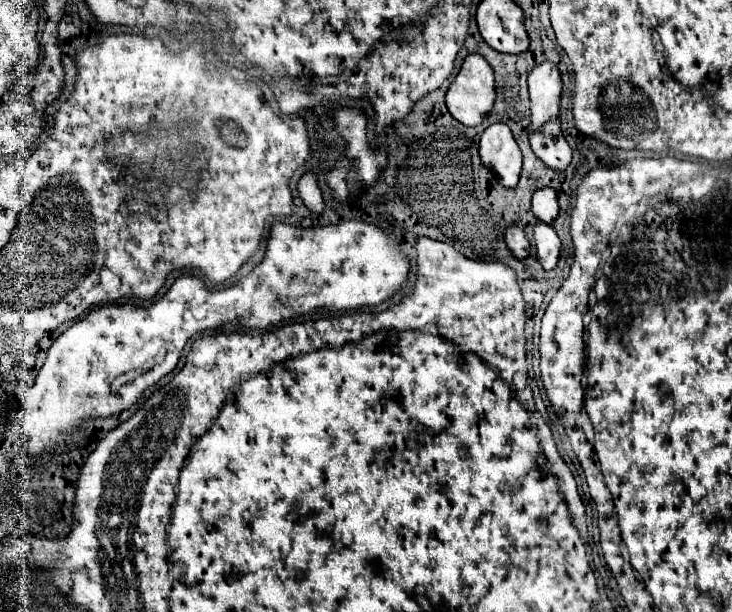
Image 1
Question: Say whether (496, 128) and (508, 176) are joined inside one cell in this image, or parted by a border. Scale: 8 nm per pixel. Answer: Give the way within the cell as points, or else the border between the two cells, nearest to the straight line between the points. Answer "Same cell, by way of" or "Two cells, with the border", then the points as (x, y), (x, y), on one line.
Same cell, by way of (496, 157)

